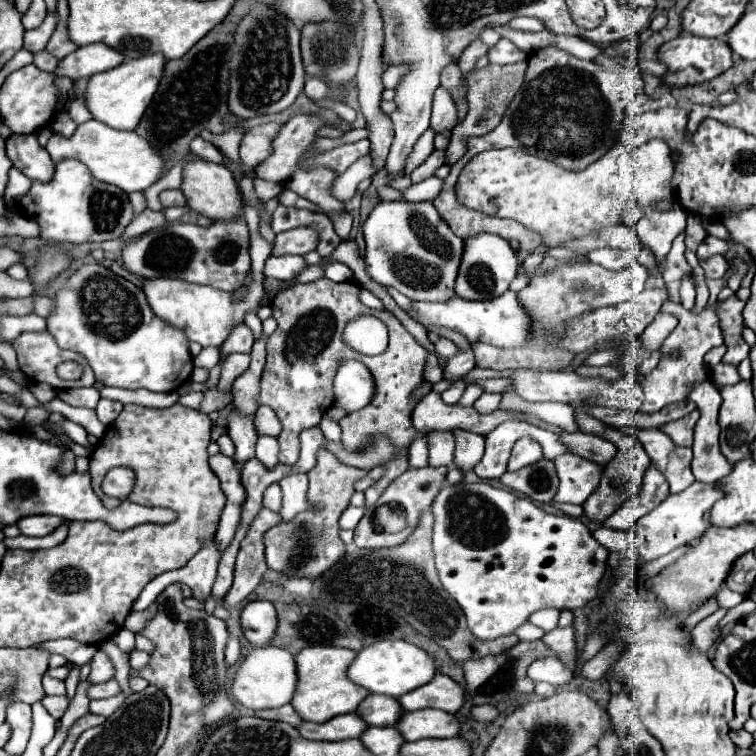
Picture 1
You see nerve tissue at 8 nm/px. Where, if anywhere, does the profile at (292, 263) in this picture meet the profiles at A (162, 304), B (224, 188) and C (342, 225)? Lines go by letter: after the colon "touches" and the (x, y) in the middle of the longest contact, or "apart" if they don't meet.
A: touches (264, 266)
B: apart
C: apart

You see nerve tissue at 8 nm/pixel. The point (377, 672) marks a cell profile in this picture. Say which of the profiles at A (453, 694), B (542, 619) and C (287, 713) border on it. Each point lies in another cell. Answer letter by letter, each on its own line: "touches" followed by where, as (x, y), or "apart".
A: touches (419, 686)
B: apart
C: apart

